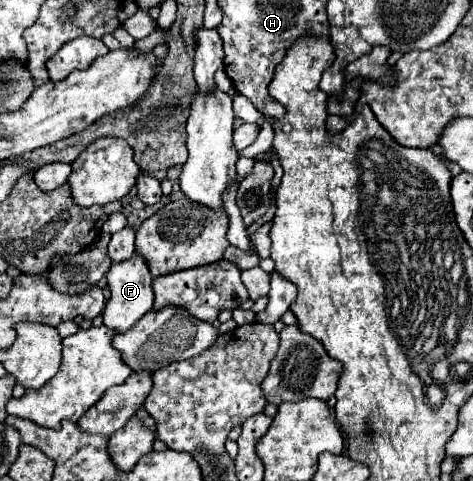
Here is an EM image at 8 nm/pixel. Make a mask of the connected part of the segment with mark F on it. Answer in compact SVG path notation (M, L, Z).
M136 252L132 258L112 264L106 274L108 286L110 286L110 300L106 302L106 308L102 312L104 324L116 332L126 332L130 326L134 326L146 312L150 312L154 294L152 294L152 276L146 266L146 260Z

